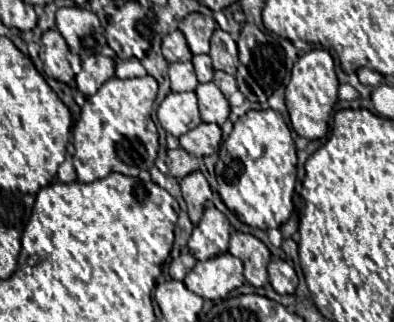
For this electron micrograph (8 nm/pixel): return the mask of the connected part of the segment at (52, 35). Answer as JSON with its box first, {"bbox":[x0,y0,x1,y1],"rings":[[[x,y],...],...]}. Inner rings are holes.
{"bbox":[40,30,80,84],"rings":[[[48,30],[40,38],[40,58],[44,62],[44,74],[70,84],[80,72],[80,58],[70,52],[58,30]]]}

